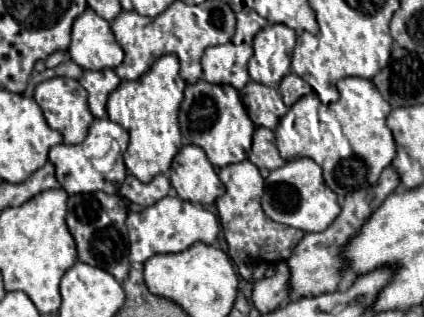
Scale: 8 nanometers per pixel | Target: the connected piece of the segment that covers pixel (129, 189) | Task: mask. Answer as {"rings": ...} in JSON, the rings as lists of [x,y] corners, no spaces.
{"rings":[[[127,175],[125,183],[119,189],[119,195],[131,203],[139,203],[143,207],[149,207],[153,203],[157,203],[159,199],[163,199],[169,191],[171,183],[165,175],[157,175],[153,181],[149,183],[141,183],[137,177]]]}

